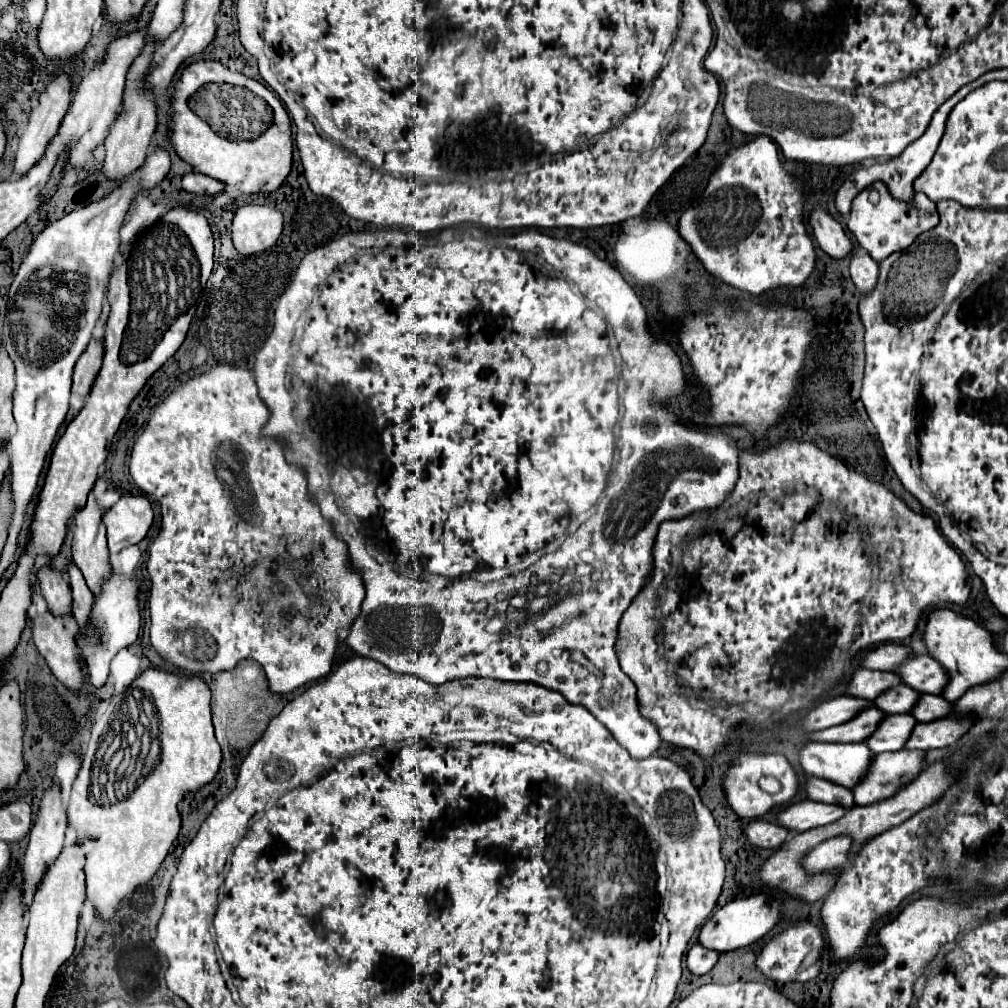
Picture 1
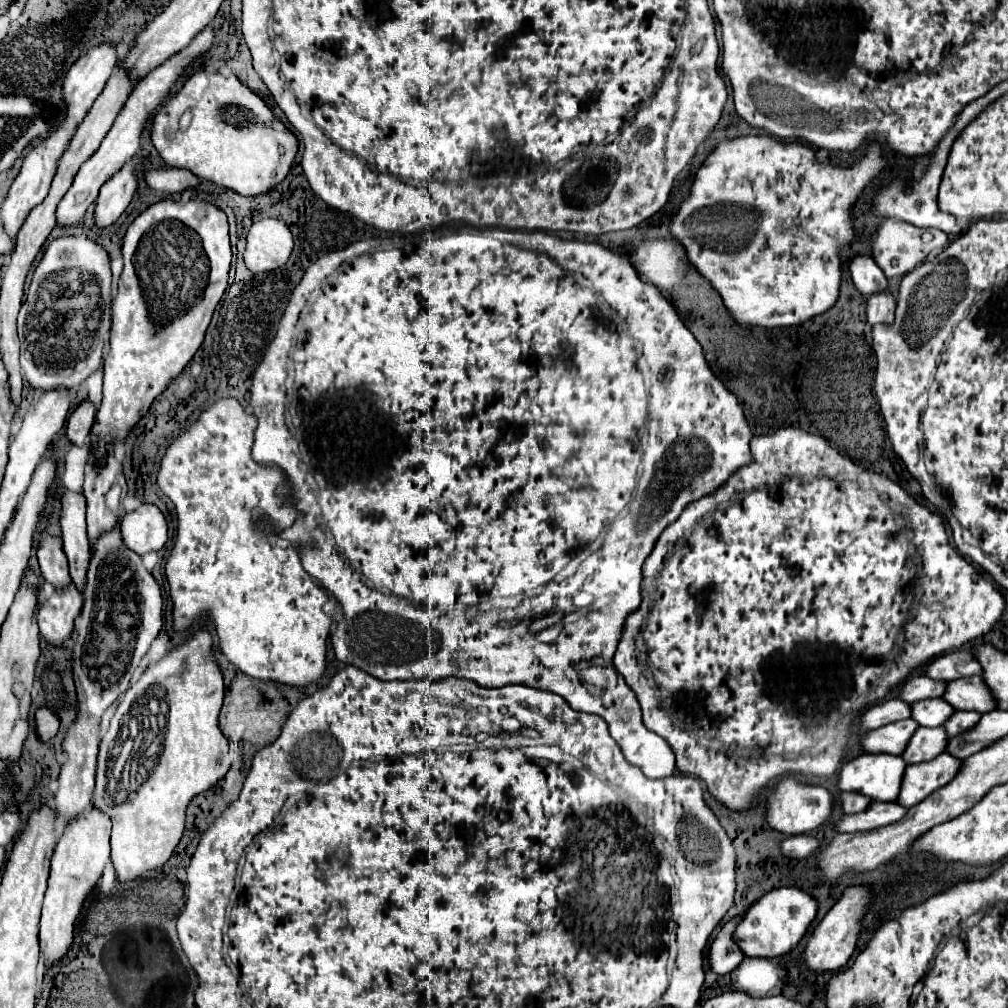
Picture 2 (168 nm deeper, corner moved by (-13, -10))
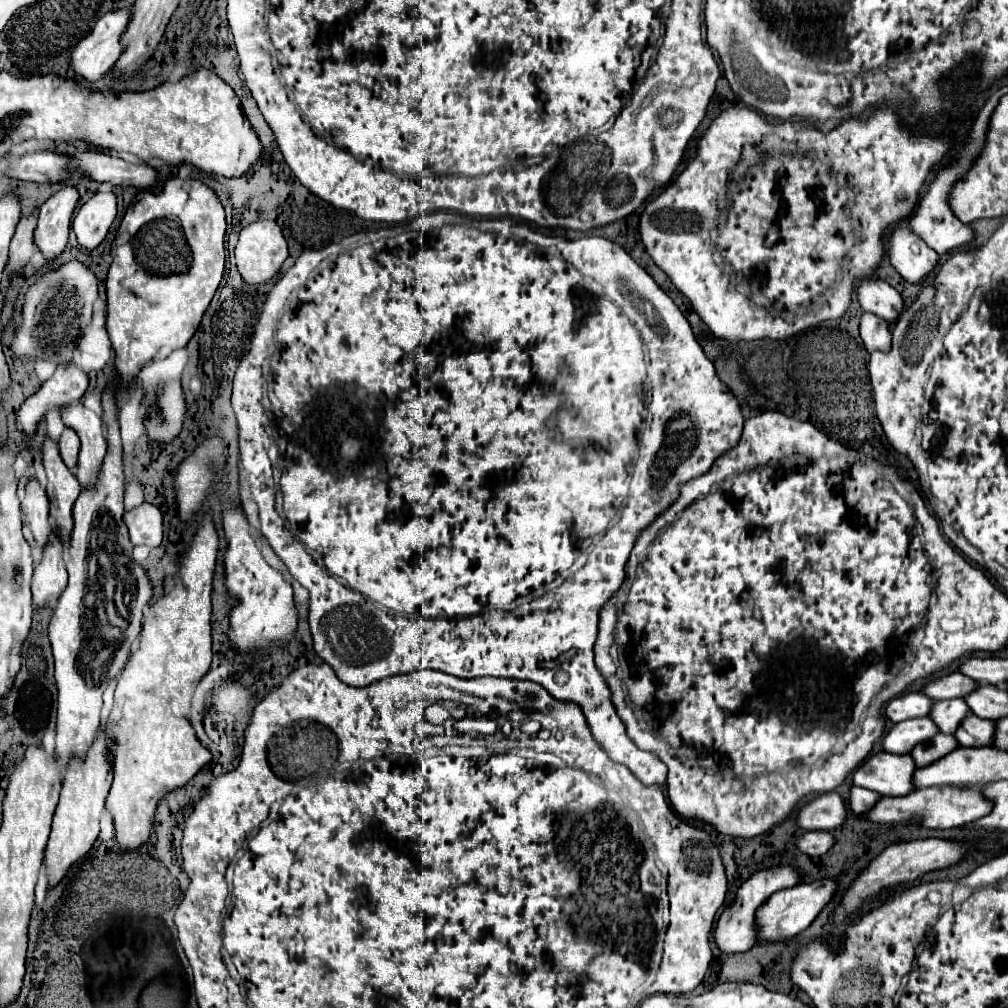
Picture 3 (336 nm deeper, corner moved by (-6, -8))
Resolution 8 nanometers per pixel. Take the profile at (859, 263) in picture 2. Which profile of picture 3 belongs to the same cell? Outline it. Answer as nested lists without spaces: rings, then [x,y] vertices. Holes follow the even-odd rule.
[[[862,279],[858,281],[856,293],[858,293],[858,301],[862,309],[878,315],[886,323],[894,323],[904,309],[902,295],[884,281]]]

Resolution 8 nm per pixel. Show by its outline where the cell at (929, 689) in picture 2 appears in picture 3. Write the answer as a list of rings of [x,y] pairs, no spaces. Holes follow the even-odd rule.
[[[956,671],[956,673],[950,673],[946,677],[932,679],[930,683],[926,683],[926,687],[922,689],[922,693],[924,695],[930,695],[934,701],[940,701],[940,699],[966,697],[974,689],[978,689],[978,683],[974,679],[962,675],[960,671]]]

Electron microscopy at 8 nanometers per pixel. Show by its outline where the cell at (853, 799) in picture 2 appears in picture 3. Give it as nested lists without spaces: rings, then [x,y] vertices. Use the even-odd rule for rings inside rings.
[[[852,787],[850,807],[856,815],[864,815],[874,807],[874,803],[878,803],[880,797],[882,795],[876,793],[876,791],[870,791],[870,789],[864,789],[864,787]]]

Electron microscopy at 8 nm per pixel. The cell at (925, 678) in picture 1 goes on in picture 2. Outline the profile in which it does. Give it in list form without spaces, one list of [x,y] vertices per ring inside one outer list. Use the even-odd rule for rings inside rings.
[[[979,675],[949,681],[943,693],[943,699],[949,701],[953,709],[961,709],[961,711],[987,713],[995,709],[993,695],[989,693],[989,689],[985,687]]]

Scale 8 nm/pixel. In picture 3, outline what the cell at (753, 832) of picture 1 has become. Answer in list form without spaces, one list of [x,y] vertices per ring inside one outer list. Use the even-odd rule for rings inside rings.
[[[808,831],[798,839],[798,849],[810,857],[820,857],[834,847],[836,839],[828,831]]]

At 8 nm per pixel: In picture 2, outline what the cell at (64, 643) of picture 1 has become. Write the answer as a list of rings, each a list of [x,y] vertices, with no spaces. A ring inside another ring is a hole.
[[[71,585],[71,589],[63,589],[61,593],[53,593],[35,613],[39,621],[39,631],[47,643],[55,647],[67,645],[73,635],[75,619],[81,615],[83,595]]]

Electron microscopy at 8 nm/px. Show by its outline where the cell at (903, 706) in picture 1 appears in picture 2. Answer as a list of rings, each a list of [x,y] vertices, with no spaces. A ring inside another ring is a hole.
[[[925,699],[911,705],[911,719],[925,727],[939,727],[949,713],[953,713],[953,707],[943,699]]]

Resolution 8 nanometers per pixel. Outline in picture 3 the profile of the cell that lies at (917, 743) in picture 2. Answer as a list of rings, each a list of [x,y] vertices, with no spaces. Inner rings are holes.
[[[938,733],[938,737],[934,737],[930,743],[922,745],[922,747],[916,747],[912,751],[912,757],[916,761],[916,767],[928,767],[934,761],[942,759],[944,755],[948,755],[950,751],[954,751],[956,747],[960,747],[960,745],[958,745],[958,741],[956,741],[954,735]]]

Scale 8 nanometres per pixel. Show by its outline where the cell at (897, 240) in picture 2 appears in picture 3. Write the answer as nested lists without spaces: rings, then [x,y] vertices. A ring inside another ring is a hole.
[[[896,227],[888,237],[888,245],[892,267],[912,285],[922,283],[938,265],[938,253],[930,251],[930,247],[926,247],[910,229]]]

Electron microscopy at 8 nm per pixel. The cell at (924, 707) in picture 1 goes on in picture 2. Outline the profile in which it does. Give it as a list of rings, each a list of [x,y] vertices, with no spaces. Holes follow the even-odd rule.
[[[955,711],[945,723],[945,731],[949,737],[955,737],[957,733],[963,733],[965,729],[971,729],[977,721],[979,721],[981,713],[973,713],[973,711]]]

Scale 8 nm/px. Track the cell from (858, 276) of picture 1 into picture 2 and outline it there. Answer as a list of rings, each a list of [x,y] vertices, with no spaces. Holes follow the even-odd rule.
[[[891,291],[873,293],[867,299],[867,321],[869,323],[891,323],[895,313],[895,297]]]

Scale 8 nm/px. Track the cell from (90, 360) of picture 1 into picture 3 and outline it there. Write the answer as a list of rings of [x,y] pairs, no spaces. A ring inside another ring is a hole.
[[[68,427],[62,431],[60,435],[60,455],[62,455],[62,461],[68,469],[74,469],[76,463],[78,463],[78,451],[80,451],[80,439],[76,435],[76,431],[70,431]]]

